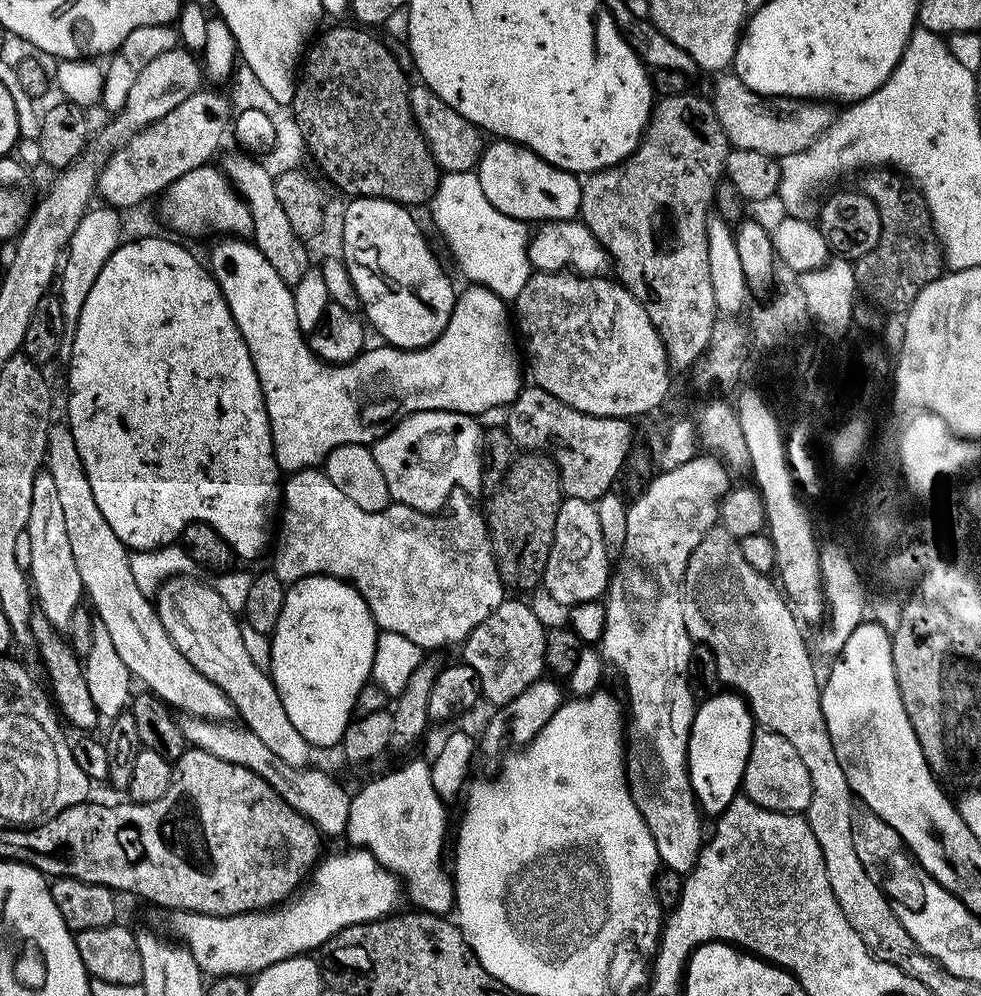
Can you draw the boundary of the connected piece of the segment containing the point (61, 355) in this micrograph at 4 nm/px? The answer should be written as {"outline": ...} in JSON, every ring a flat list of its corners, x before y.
{"outline":[[110,206,93,207,86,212,82,222,71,236,64,256,64,263,60,270,58,297,61,302,63,320,65,328,63,330,61,344,59,346,57,361,66,364,73,354,73,340,76,337,76,326,78,318,81,316,82,306,85,305,86,297,90,294,90,289,94,286,94,281,101,273,102,266,110,258,110,254,118,248,122,242,120,237,119,211]]}

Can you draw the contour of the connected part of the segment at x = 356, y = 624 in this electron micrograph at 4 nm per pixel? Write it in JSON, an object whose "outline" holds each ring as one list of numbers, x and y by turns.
{"outline":[[307,576,285,591,282,614,278,614,278,626,270,634,270,677,276,684,287,717,313,749,332,748,335,744,337,747,343,741,344,732,357,711,356,699,364,683,369,683,372,674,377,635,378,629,370,614,370,606,366,606,358,590,345,580,333,576]]}

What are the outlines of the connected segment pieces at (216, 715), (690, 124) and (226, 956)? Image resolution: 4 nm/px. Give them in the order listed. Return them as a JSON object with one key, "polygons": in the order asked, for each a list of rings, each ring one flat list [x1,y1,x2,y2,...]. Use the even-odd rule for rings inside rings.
{"polygons":[[[56,422,48,430,48,455,46,457,46,471,50,474,50,478,54,478,57,493,59,495,60,504,66,521,66,534,70,537,70,551,74,553,74,566,78,566,78,574,82,577,82,586,84,587,84,595,87,603,90,605,91,611,94,613,95,619,102,626,106,626,106,630,110,634,110,639,114,642,114,650,118,650,118,658,122,658,122,662,126,662,126,666,132,671,133,677,137,681,144,683,143,687,151,692,153,696,157,696,159,700,163,700,168,708,178,710,181,708,181,713,184,716,197,716,203,720,222,720,225,722,231,721,237,715,235,706,233,706,230,698,226,696,208,678,194,668,179,652,171,638,167,636,166,630,163,629,163,624,159,620,159,614,156,611,155,603,146,594,142,594,142,590,138,590,138,585,134,582,134,573,130,571,130,552,124,547,124,543,118,538,118,534,114,534,114,530,110,530,110,522,106,522,106,518,102,518,102,510,98,510,98,502,94,502,94,490,90,490,90,478,86,478,86,470,82,466,82,458,78,454,78,446,74,446,74,434,67,423]],[[692,90,676,93,673,96,661,96,653,103,652,116,644,128,644,134,640,145,629,154,622,162,618,162,609,168,603,168,600,172,593,172,583,177,580,185,580,211,579,219,598,238,600,245,608,252,608,259,614,265,615,275,619,283,627,288,630,294,646,310,650,322,654,322,654,330,658,330,660,341,664,343,664,349,668,355,669,365,673,369,691,369,701,354,706,350,710,342,710,334,716,329,718,311,716,309,713,283,710,282,710,263,707,254,707,222,710,215,710,201,716,195,716,184,724,176,726,158,730,151,726,131,723,130,721,122,718,120,713,108,713,101,707,95,695,96]],[[348,851,352,852,325,855,313,867,302,891,271,910,239,912,233,916,180,912,176,932,181,936,183,947,192,951,194,962,205,977,252,978,283,959,315,953,344,928,382,920,395,913,400,896,402,900,401,881,385,870,371,852]]]}

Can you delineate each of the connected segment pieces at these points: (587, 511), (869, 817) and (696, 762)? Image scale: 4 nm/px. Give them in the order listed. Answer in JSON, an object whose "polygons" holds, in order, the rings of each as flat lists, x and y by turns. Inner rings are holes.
{"polygons":[[[582,498,561,499,554,522,554,542,542,581,549,598,565,606,599,601,610,579,608,556,610,549,602,538,602,526,598,526,595,503]],[[863,806,853,807,850,830,854,834,854,851,858,854,858,862,866,866,866,874,870,874,873,882,880,885,884,895,893,905,901,904,912,908,922,906,924,876,906,851,904,840,898,834,898,830,894,830,890,822,882,822,882,818,874,814,874,810]],[[731,690,703,700,692,720,690,738,687,740,687,766,690,786,699,807,712,818,730,806,732,799,741,791,744,767,749,760,752,735,756,724,742,696]]]}

